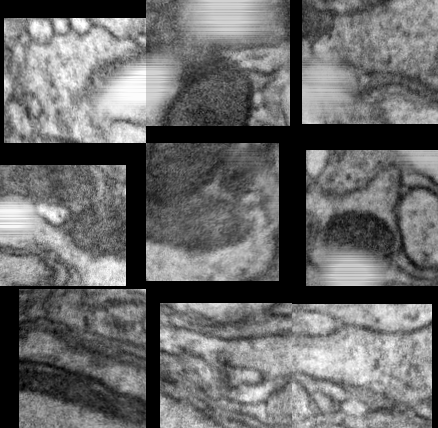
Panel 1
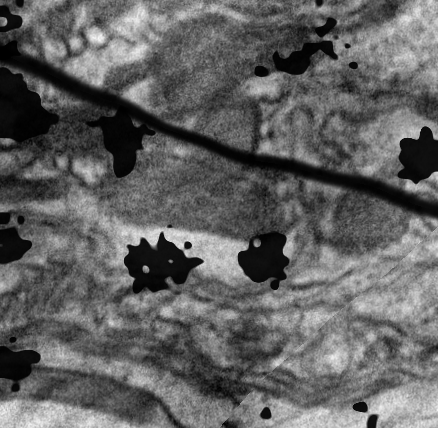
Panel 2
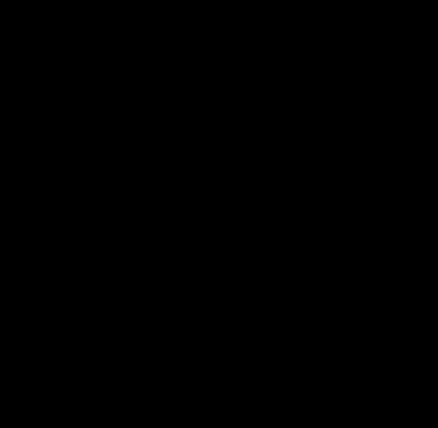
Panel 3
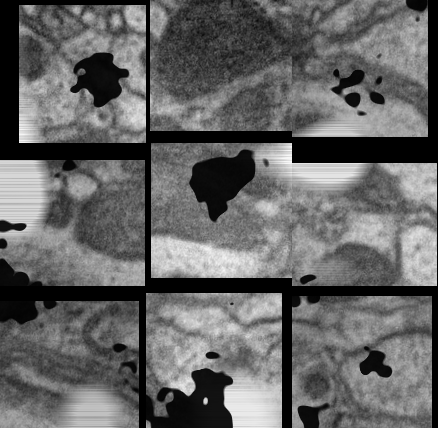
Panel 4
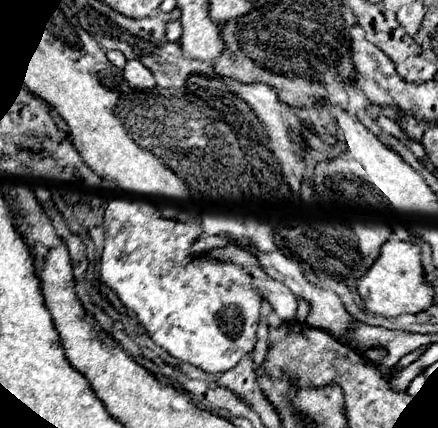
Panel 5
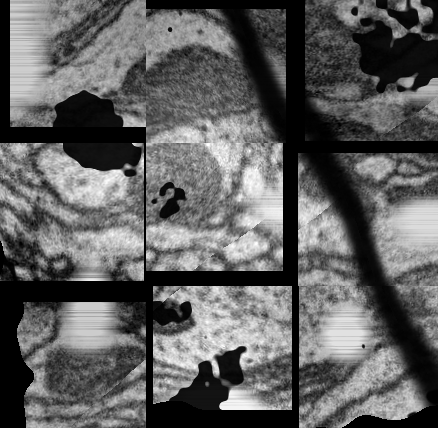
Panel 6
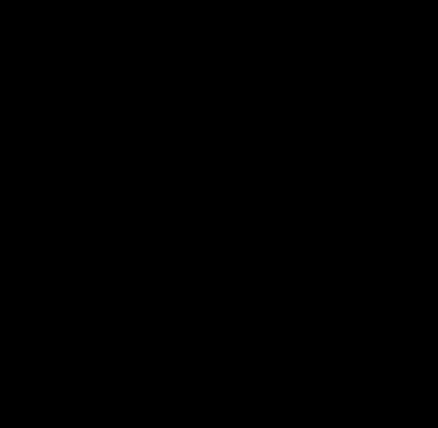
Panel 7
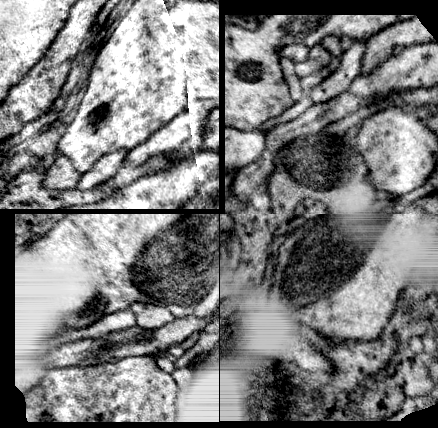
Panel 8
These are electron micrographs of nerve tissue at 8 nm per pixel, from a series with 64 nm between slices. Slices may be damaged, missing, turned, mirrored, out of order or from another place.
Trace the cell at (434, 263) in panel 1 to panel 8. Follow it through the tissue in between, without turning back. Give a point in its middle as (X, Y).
(400, 154)

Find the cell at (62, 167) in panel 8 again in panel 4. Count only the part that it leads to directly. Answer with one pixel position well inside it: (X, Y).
(133, 334)

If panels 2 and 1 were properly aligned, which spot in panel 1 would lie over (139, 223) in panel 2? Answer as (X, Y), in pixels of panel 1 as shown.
(92, 257)

